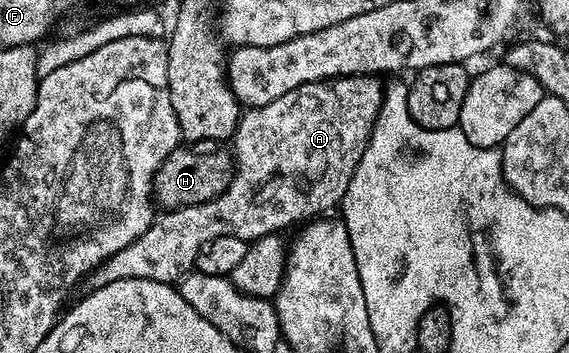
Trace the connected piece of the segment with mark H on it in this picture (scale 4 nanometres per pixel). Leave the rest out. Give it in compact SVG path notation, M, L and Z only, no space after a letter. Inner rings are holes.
M181 145L162 161L152 182L152 198L164 211L202 205L217 199L230 185L234 174L234 156L224 145Z

